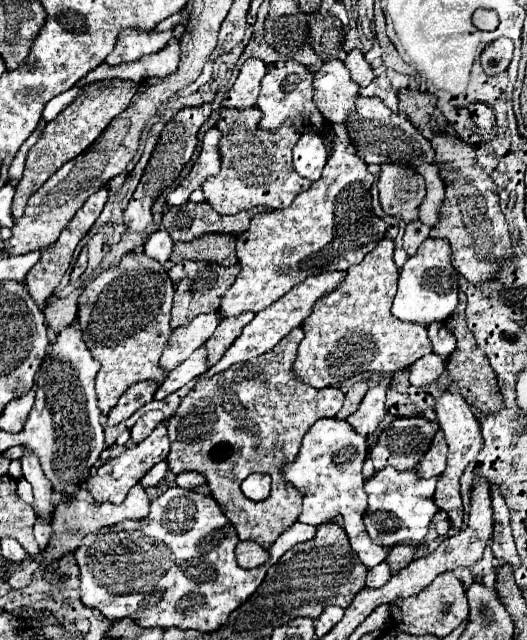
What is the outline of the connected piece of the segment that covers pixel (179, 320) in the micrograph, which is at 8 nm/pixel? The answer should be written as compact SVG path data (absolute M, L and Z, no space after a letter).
M184 260L184 262L174 264L168 270L168 276L174 282L174 308L172 308L172 320L170 320L172 330L180 328L180 326L186 326L198 314L218 312L220 298L230 288L232 280L236 280L238 272L240 272L238 264L220 266L220 264L214 264L214 262L192 262L192 260Z

